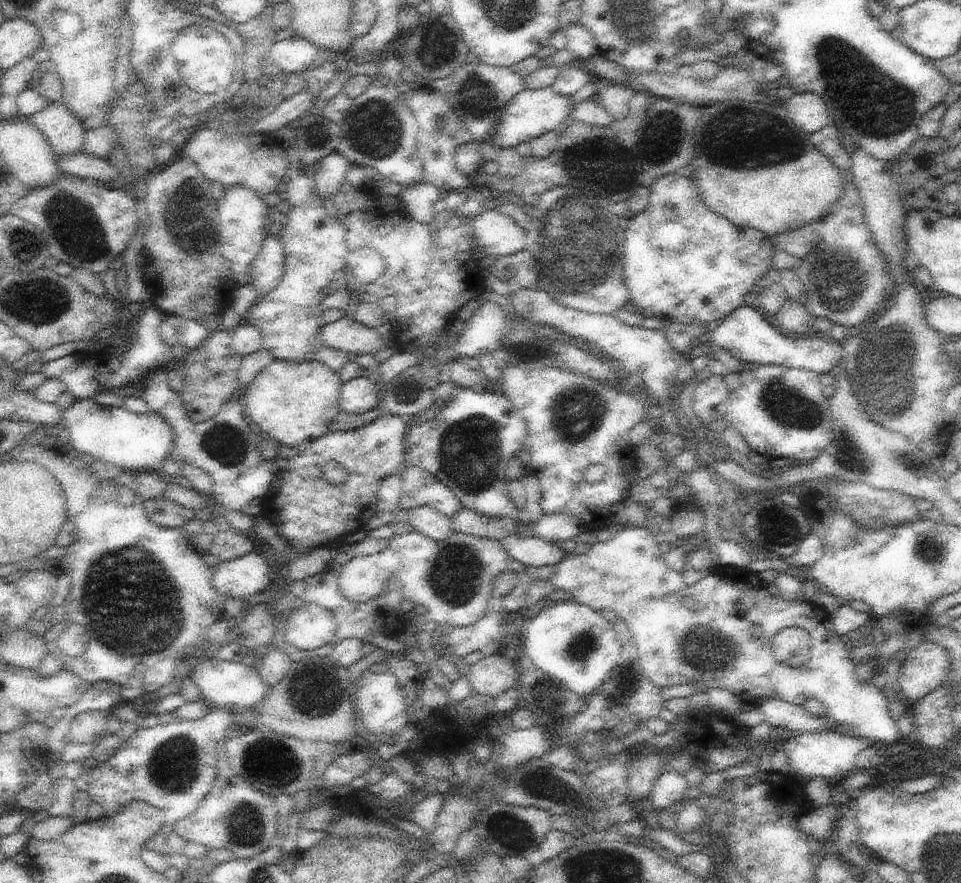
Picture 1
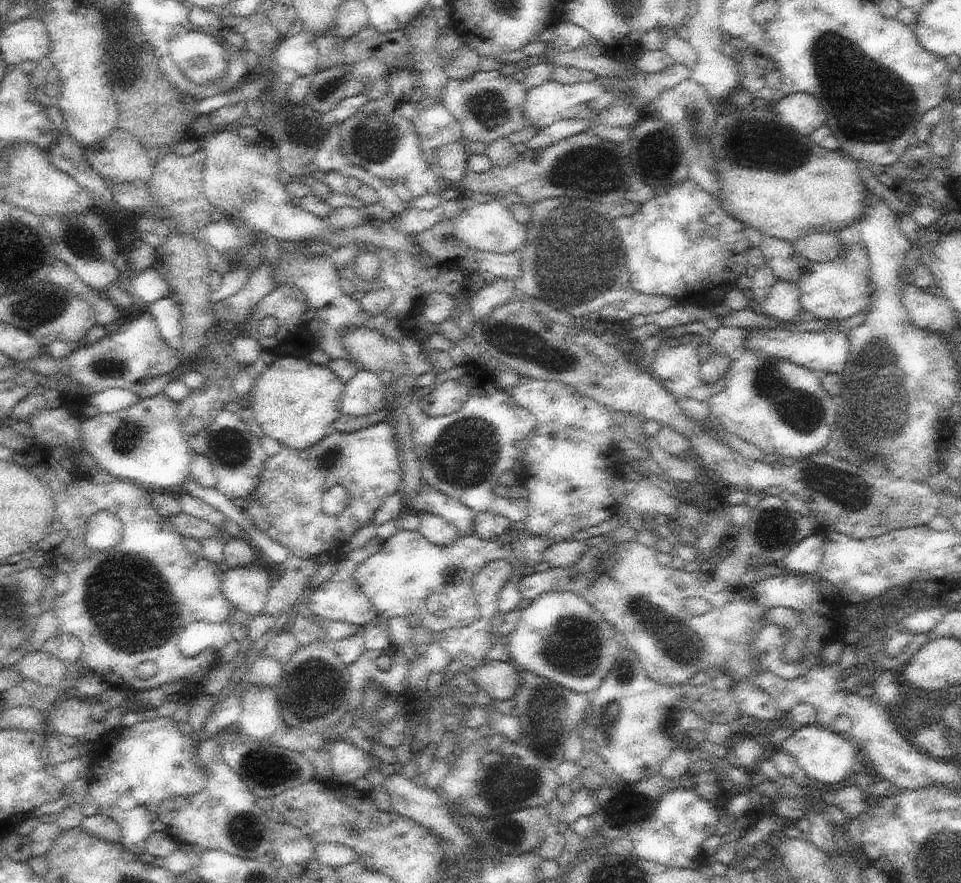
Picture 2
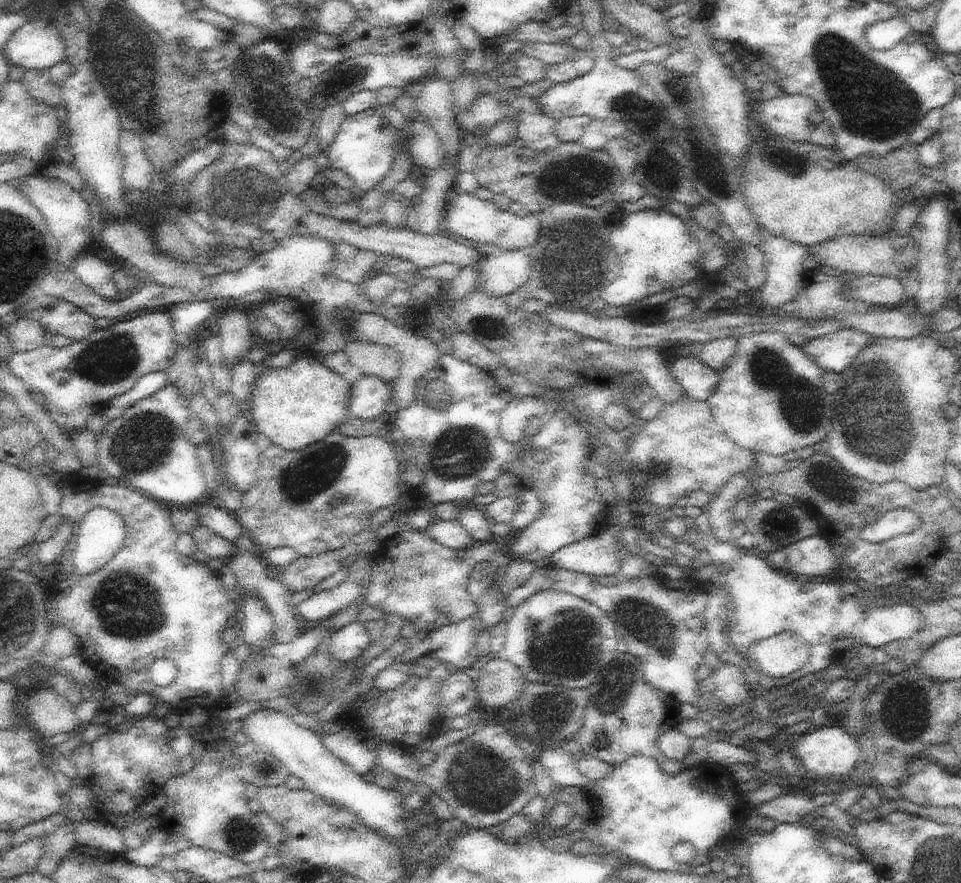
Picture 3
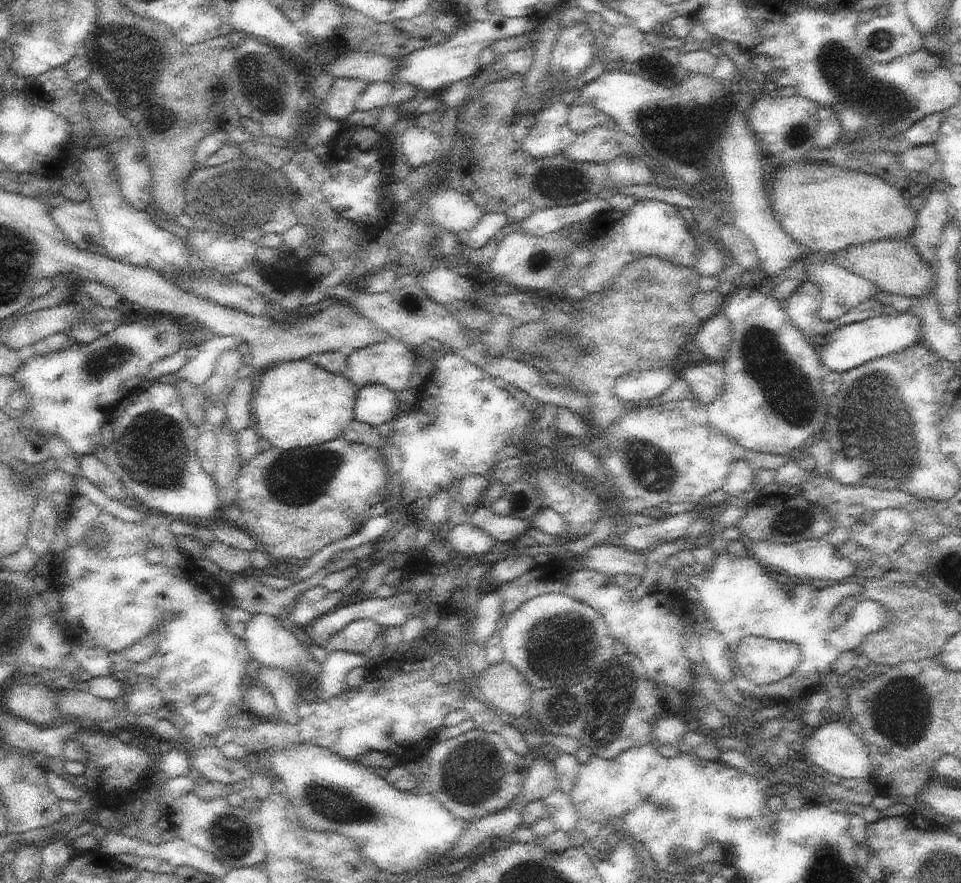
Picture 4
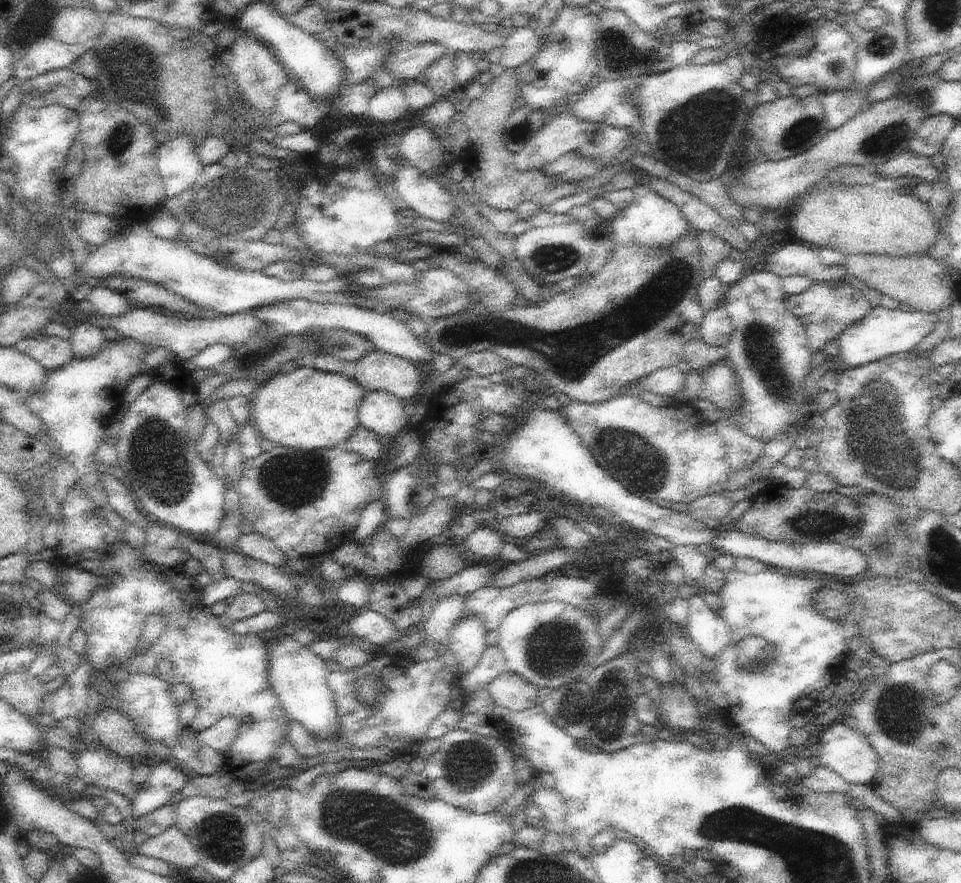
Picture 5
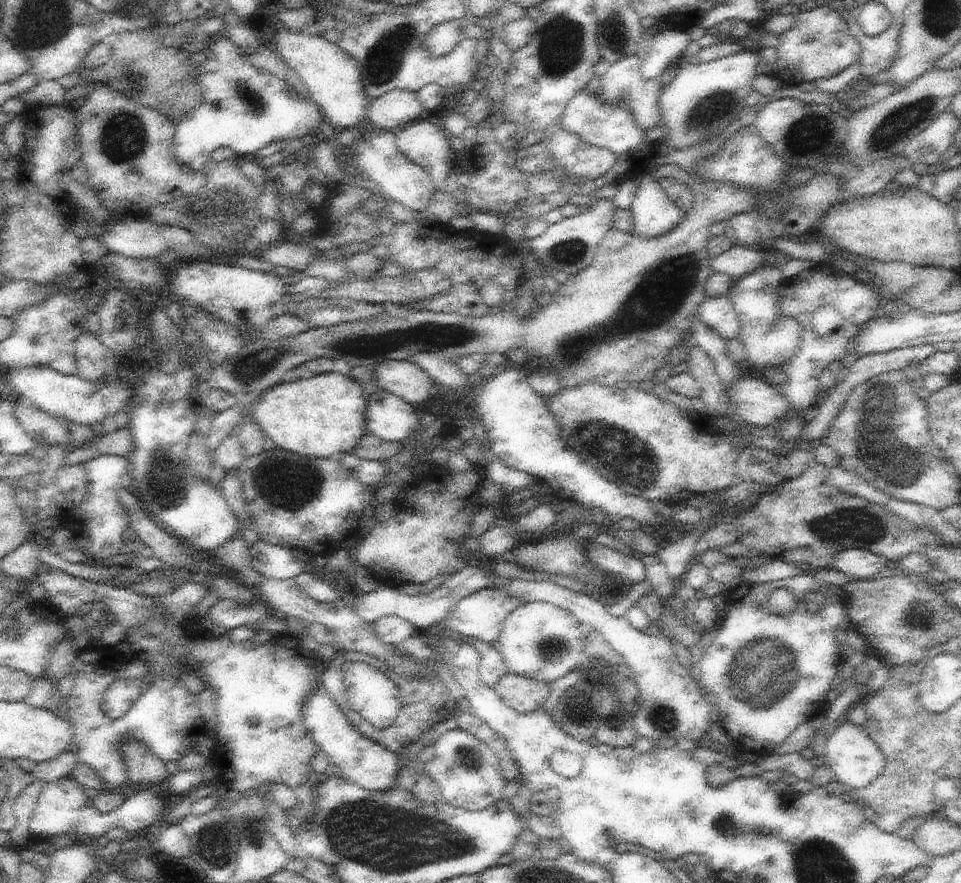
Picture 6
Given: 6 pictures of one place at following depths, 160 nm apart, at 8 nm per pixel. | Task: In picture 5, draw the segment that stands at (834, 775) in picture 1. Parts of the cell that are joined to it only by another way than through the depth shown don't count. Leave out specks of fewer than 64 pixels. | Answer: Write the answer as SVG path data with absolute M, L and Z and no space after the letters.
M838 722L819 729L817 734L820 738L817 756L823 767L828 767L853 785L875 782L874 778L879 772L879 758L867 738L857 728L853 729Z

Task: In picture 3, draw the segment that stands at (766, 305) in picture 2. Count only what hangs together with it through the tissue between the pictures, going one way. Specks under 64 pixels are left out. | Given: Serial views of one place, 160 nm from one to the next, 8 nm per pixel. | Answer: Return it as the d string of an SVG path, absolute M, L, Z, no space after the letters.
M760 224L759 227L763 236L763 243L760 248L762 248L765 254L767 270L765 285L761 288L761 299L769 307L772 306L772 308L778 310L778 306L784 306L784 304L792 302L800 294L806 274L802 268L802 262L810 255L809 248L798 243L790 242L787 238L777 237Z

